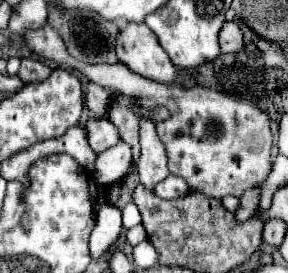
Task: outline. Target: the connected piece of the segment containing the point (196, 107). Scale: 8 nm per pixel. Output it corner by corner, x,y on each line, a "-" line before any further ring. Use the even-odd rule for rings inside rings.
44,24
38,30
30,30
22,34
24,44
38,56
46,60
54,60
64,68
72,68
84,74
90,82
96,82
104,88
120,90
122,94
134,94
140,98
144,108
166,106
170,110
170,118
156,126
156,132
166,146
168,152
168,166
174,176
186,180
186,184
198,192
204,192
212,198
236,196
240,198
246,190
254,188
270,174
270,148
272,148
272,134
270,134
270,120
268,116
252,102
238,100
234,96
226,96
202,86
182,88
182,86
168,86
160,82
146,80
134,72
130,72
124,64
86,64
74,60
62,36
50,26

